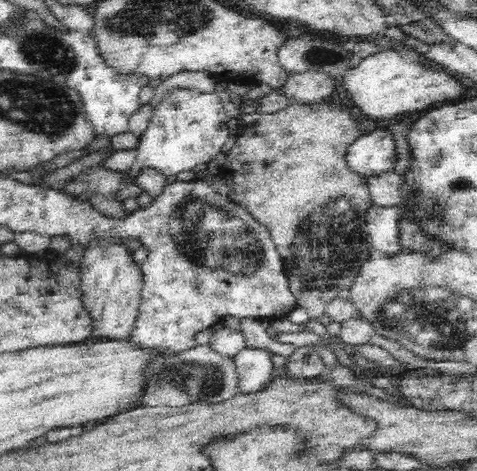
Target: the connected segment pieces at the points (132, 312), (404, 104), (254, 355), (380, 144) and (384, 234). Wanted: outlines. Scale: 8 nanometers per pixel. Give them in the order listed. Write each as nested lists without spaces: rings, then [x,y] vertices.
[[[90,245],[79,265],[80,303],[92,320],[91,334],[96,340],[128,342],[139,315],[142,273],[124,245]]]
[[[380,51],[359,60],[356,66],[345,71],[342,88],[348,94],[350,109],[356,108],[368,120],[392,120],[396,116],[424,112],[424,108],[460,98],[461,85],[453,74],[426,68],[410,61],[405,51]]]
[[[246,348],[232,358],[236,374],[237,394],[259,392],[270,381],[273,363],[264,350]]]
[[[376,130],[362,134],[350,143],[344,152],[344,165],[348,171],[365,179],[392,170],[395,162],[393,134]]]
[[[374,206],[366,208],[364,219],[364,237],[366,245],[372,251],[382,251],[389,255],[400,252],[398,245],[398,223],[400,213],[397,206]]]

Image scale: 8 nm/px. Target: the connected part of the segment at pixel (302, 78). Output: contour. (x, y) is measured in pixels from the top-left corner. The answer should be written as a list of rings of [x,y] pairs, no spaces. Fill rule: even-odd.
[[[309,72],[287,77],[277,90],[289,104],[311,105],[330,98],[334,92],[334,80],[326,73]]]

